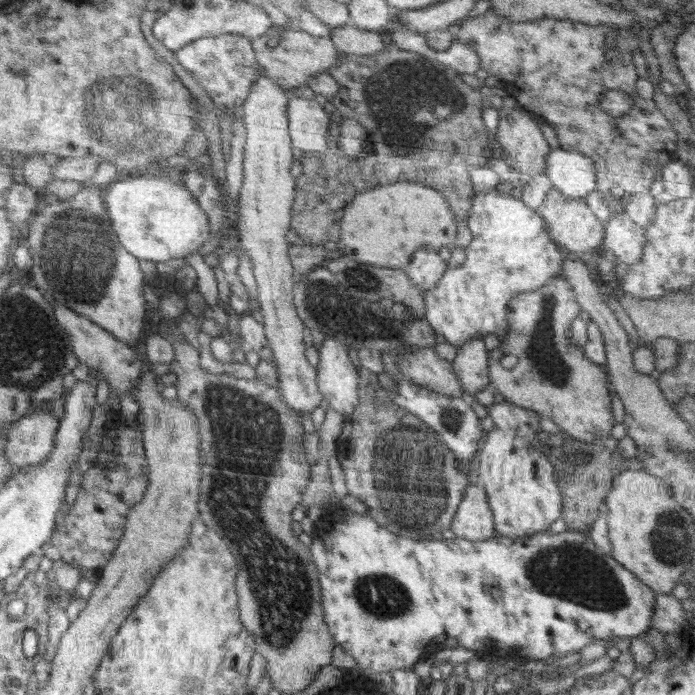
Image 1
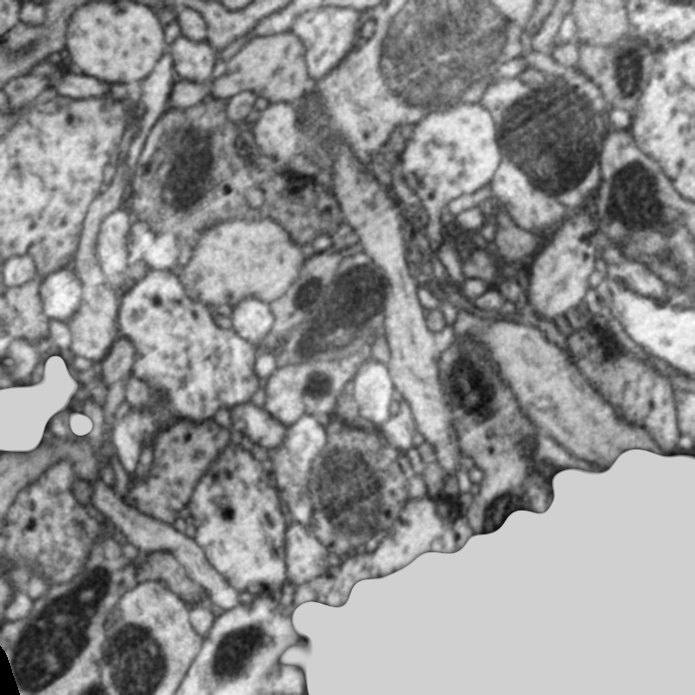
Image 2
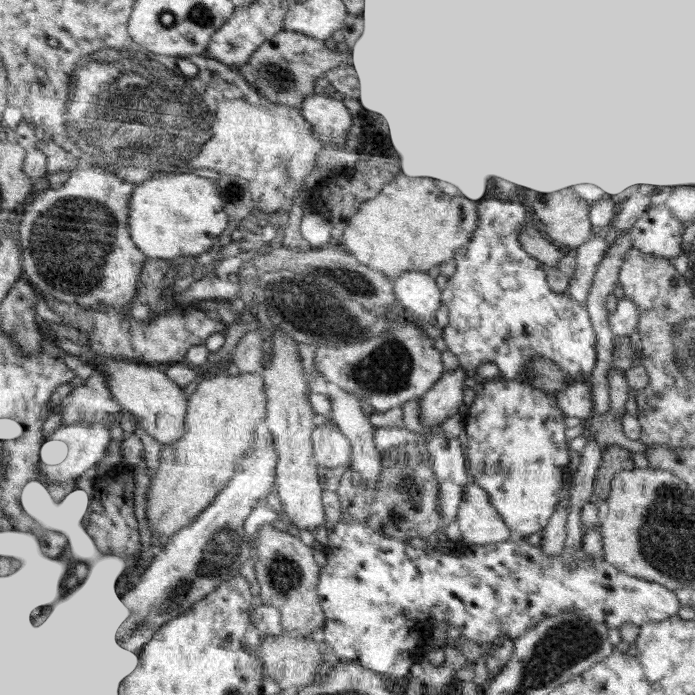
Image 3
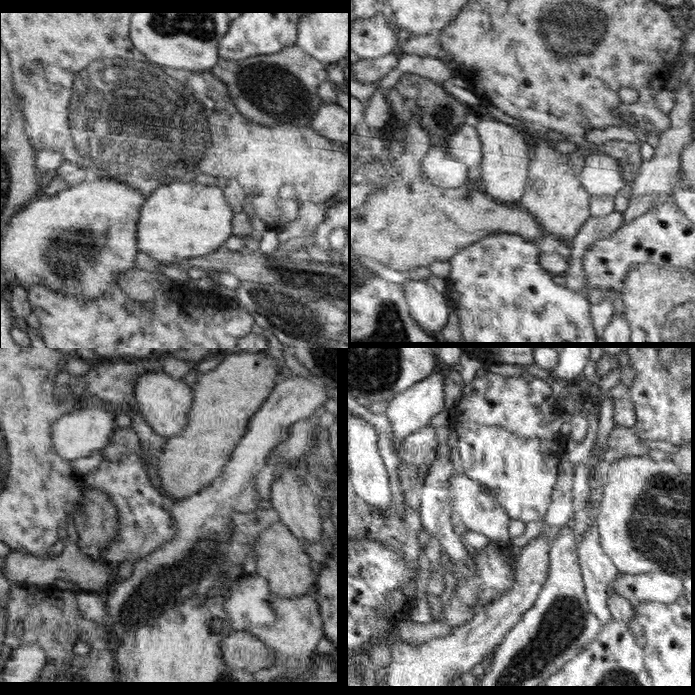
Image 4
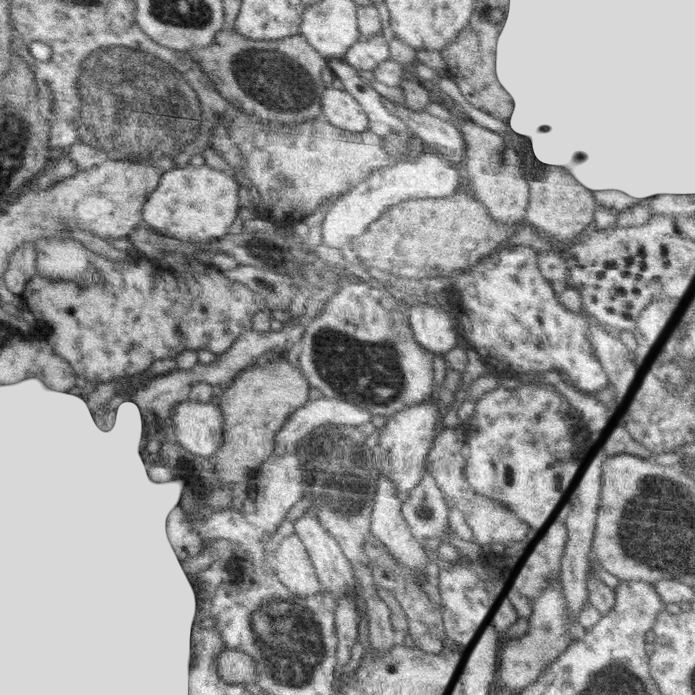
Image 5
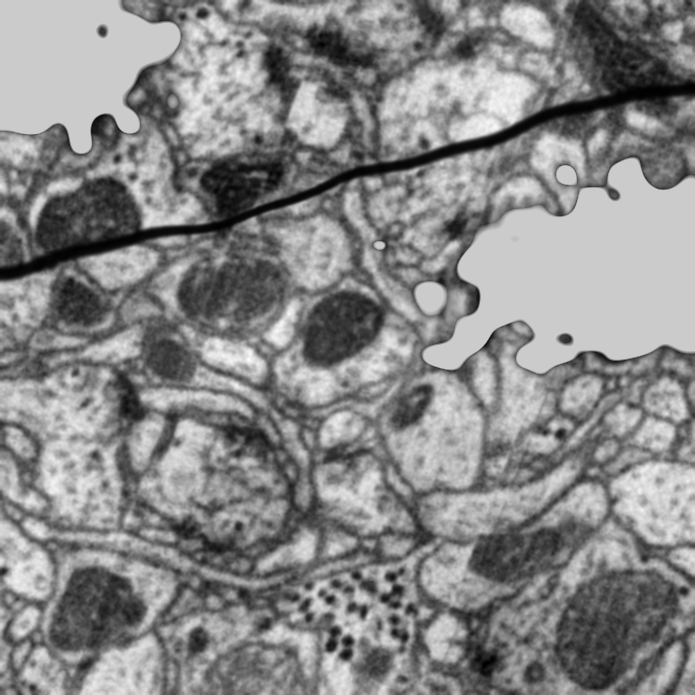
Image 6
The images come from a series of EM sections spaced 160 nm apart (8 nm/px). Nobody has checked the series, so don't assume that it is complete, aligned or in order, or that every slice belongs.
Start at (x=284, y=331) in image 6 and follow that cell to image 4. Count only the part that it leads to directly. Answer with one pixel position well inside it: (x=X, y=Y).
(x=168, y=578)

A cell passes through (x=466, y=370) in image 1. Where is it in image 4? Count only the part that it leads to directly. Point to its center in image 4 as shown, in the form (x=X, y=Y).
(x=411, y=411)

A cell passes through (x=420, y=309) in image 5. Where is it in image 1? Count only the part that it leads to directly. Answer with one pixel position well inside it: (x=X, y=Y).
(x=426, y=267)

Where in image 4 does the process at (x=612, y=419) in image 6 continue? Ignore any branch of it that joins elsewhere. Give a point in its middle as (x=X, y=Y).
(x=370, y=38)

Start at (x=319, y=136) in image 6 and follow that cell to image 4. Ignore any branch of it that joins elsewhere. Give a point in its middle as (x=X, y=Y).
(x=78, y=434)

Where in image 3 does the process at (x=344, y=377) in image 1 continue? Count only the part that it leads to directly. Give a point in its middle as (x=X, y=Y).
(x=346, y=412)

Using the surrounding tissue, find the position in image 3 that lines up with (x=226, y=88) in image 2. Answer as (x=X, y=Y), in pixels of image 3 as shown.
(x=344, y=61)

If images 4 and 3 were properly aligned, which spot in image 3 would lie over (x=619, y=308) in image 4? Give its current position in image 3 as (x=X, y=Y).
(x=616, y=314)

